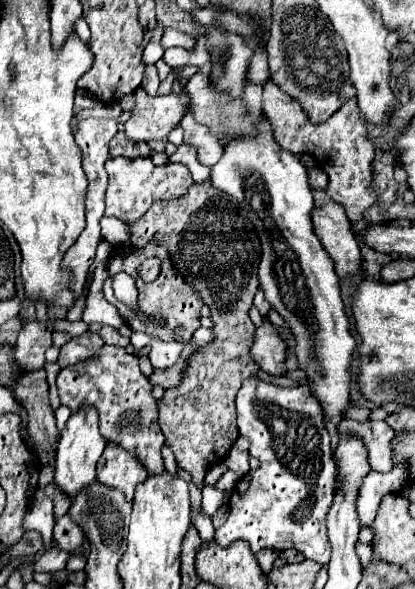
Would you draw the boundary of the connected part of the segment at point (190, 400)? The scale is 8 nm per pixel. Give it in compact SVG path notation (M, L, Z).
M209 180L203 184L193 184L189 196L185 200L175 200L173 204L155 204L149 212L137 222L131 224L131 244L135 248L145 248L151 242L157 242L167 248L173 266L179 274L185 276L189 286L203 298L203 302L211 308L213 320L213 342L193 352L185 364L185 372L181 384L175 388L167 388L165 396L159 400L159 426L165 434L165 444L171 446L177 462L181 468L189 470L193 482L203 488L205 470L213 464L219 464L227 458L233 442L237 440L237 408L235 396L247 378L259 378L261 368L249 356L249 348L253 342L255 324L249 318L249 308L253 306L253 296L259 288L257 282L257 266L261 260L261 244L255 234L253 224L243 216L241 208L235 204L233 198L225 196L221 190L215 190Z

